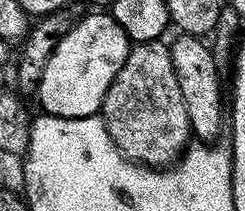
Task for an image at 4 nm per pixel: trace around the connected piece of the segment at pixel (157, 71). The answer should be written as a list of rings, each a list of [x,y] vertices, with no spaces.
[[[164,40],[138,42],[129,49],[128,59],[110,84],[104,97],[102,117],[114,144],[131,162],[153,168],[168,168],[183,155],[190,142],[192,129],[186,116],[186,103],[174,76],[174,60],[170,60],[169,43]]]

